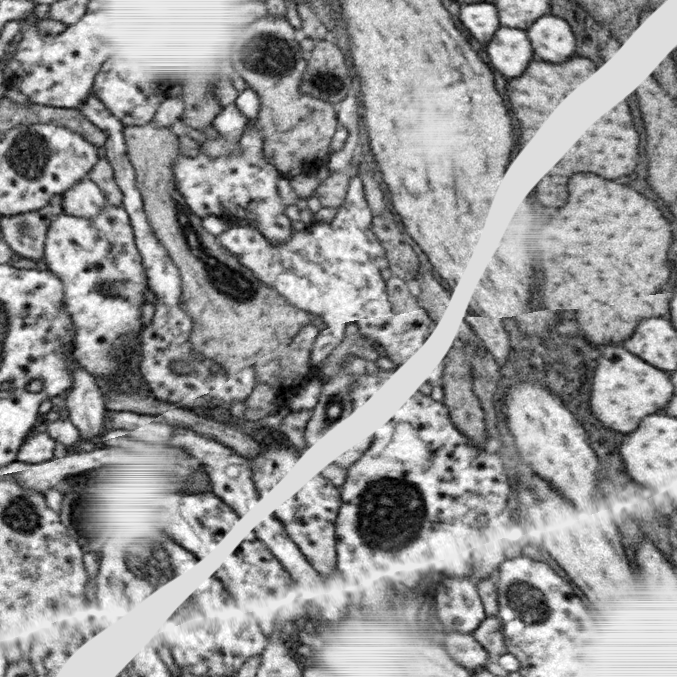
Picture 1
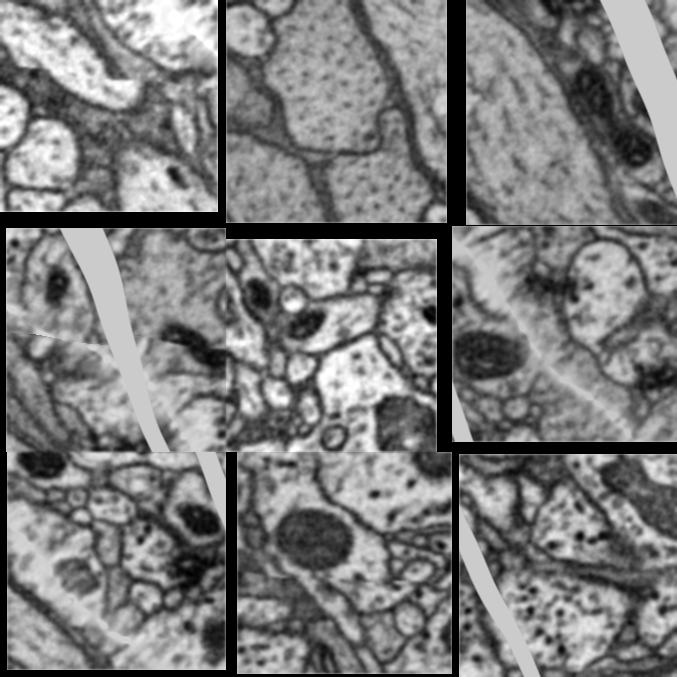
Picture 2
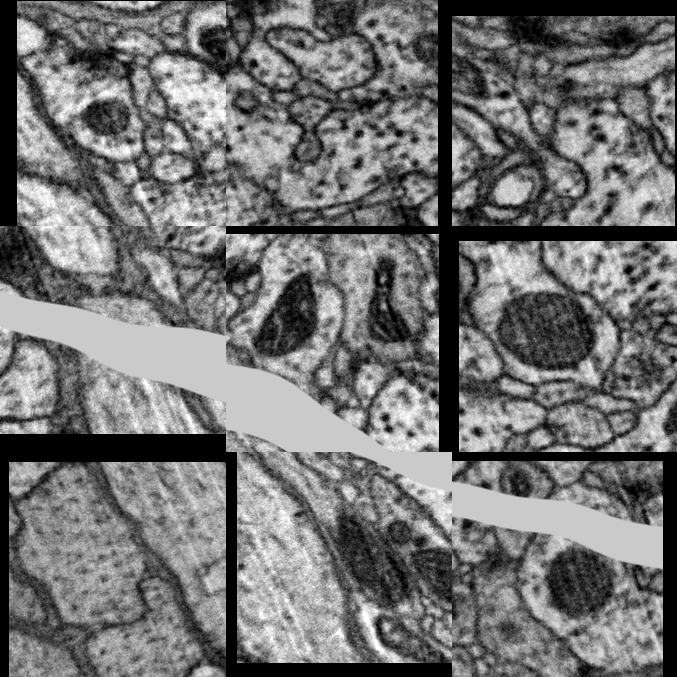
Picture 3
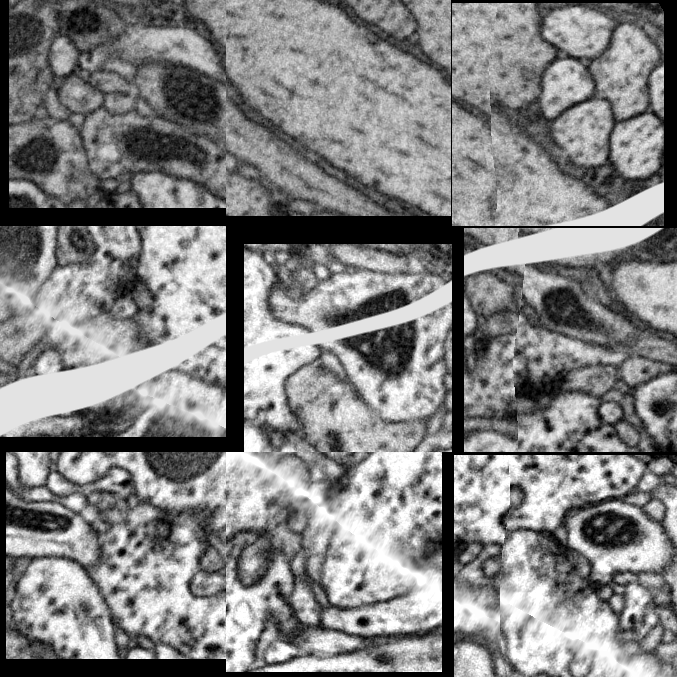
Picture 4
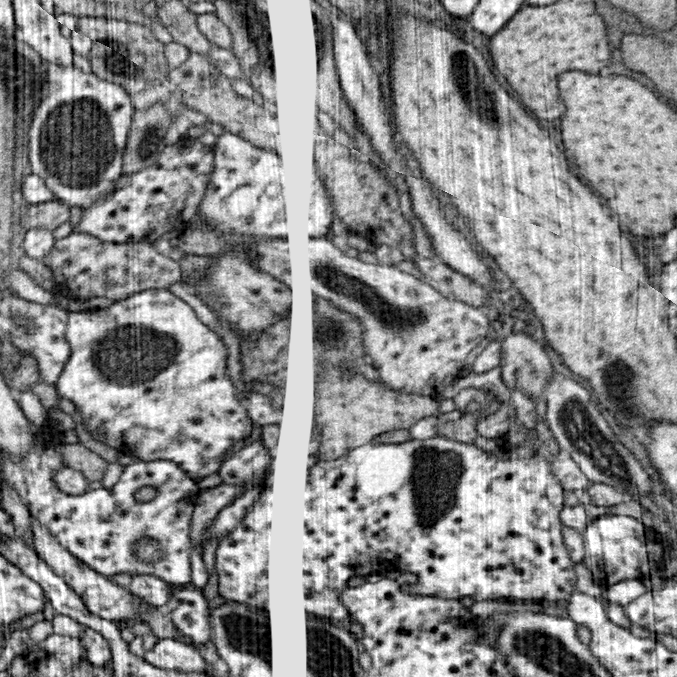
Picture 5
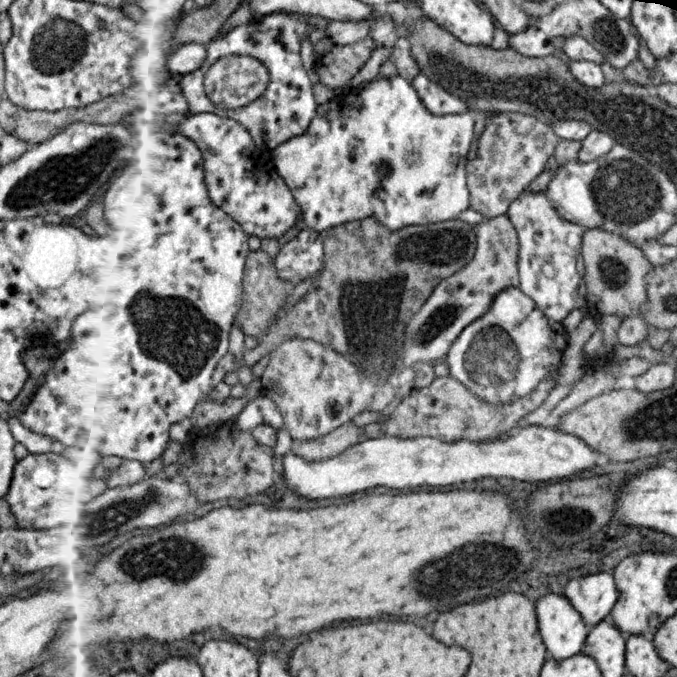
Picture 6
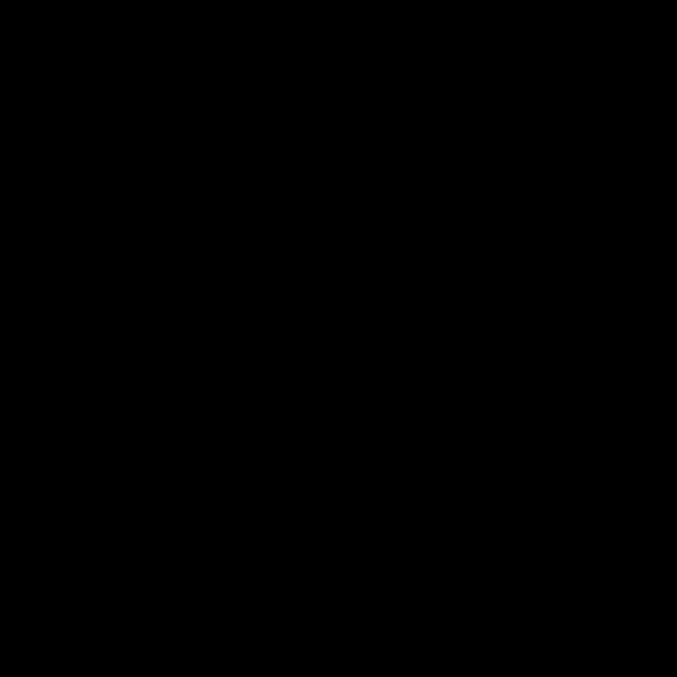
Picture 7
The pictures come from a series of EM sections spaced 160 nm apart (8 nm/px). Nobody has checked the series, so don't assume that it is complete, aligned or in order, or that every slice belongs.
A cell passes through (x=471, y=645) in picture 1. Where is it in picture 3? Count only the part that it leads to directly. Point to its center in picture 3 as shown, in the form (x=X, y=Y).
(x=135, y=42)

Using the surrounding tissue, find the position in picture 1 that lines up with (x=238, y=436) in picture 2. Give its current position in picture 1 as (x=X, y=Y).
(x=124, y=414)

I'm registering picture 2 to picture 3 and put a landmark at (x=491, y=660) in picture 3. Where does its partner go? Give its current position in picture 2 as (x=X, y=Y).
(x=540, y=406)

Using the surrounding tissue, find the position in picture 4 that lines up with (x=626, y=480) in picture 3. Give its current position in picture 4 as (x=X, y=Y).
(x=9, y=324)

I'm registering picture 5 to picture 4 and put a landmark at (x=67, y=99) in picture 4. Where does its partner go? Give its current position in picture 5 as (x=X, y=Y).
(x=166, y=26)

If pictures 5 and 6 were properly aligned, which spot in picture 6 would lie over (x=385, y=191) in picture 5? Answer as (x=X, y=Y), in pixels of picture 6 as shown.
(x=463, y=424)

